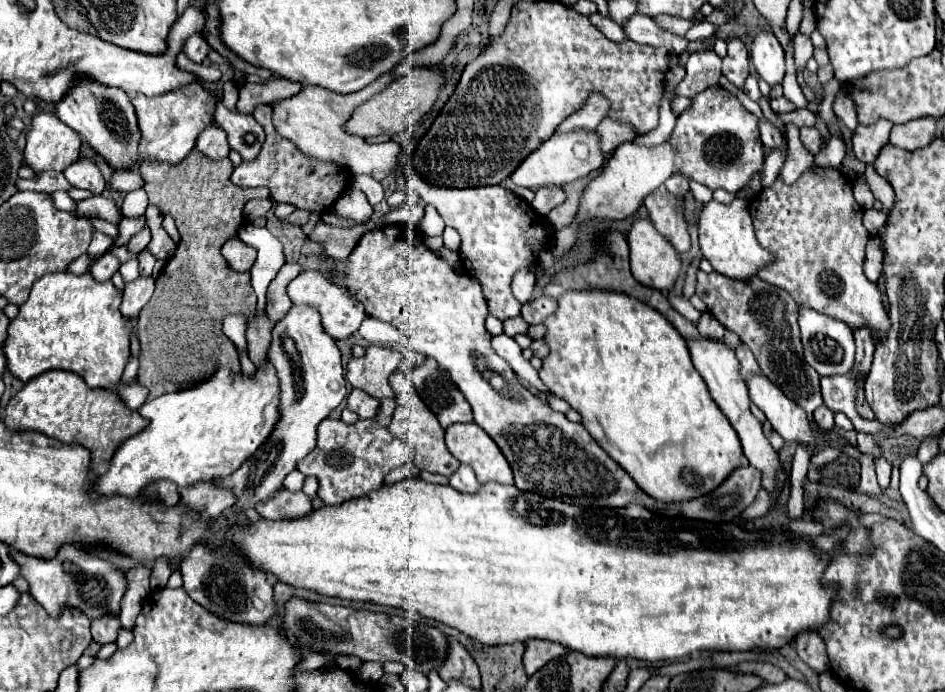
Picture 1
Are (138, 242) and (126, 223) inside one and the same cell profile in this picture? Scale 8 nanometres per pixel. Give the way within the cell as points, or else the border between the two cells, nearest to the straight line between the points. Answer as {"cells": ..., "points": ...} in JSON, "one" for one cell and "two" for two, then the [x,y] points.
{"cells":"two","points":[[126,245],[129,243],[130,239],[133,236],[135,236],[135,234],[141,232],[141,230],[143,230],[145,226],[148,226]]}

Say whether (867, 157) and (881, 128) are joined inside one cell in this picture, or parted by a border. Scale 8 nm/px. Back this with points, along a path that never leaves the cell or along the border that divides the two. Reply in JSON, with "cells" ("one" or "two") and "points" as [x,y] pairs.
{"cells":"one","points":[[873,143]]}

